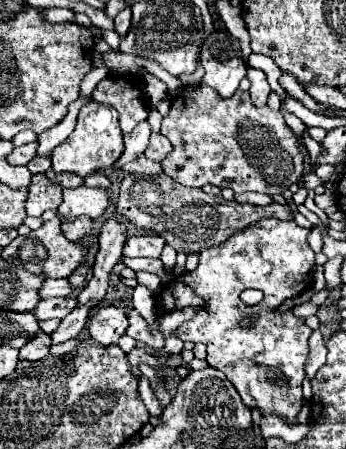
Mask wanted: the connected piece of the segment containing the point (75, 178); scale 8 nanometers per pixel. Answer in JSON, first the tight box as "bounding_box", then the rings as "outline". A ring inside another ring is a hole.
{"bounding_box":[45,168,83,188],"outline":[[[51,168],[51,170],[47,170],[45,174],[47,174],[47,178],[49,178],[51,182],[61,184],[63,188],[75,188],[75,186],[81,186],[81,184],[83,184],[83,176],[79,176],[79,174],[71,174],[71,172],[55,174],[55,170],[53,170],[53,168]]]}

